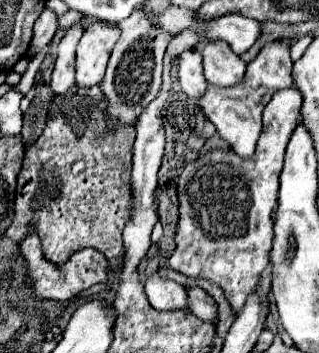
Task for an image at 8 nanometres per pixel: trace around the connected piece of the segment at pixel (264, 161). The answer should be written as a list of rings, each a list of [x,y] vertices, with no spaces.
[[[290,87],[276,91],[262,113],[262,135],[256,145],[256,153],[252,159],[240,159],[232,149],[210,149],[208,153],[188,161],[182,173],[176,179],[178,189],[178,227],[174,233],[176,249],[170,257],[170,267],[178,273],[196,279],[208,279],[222,287],[230,307],[234,313],[240,313],[246,297],[256,289],[258,277],[262,269],[268,265],[270,249],[272,249],[272,209],[276,205],[276,191],[278,191],[278,175],[284,163],[284,151],[290,141],[290,135],[300,119],[302,95]]]

